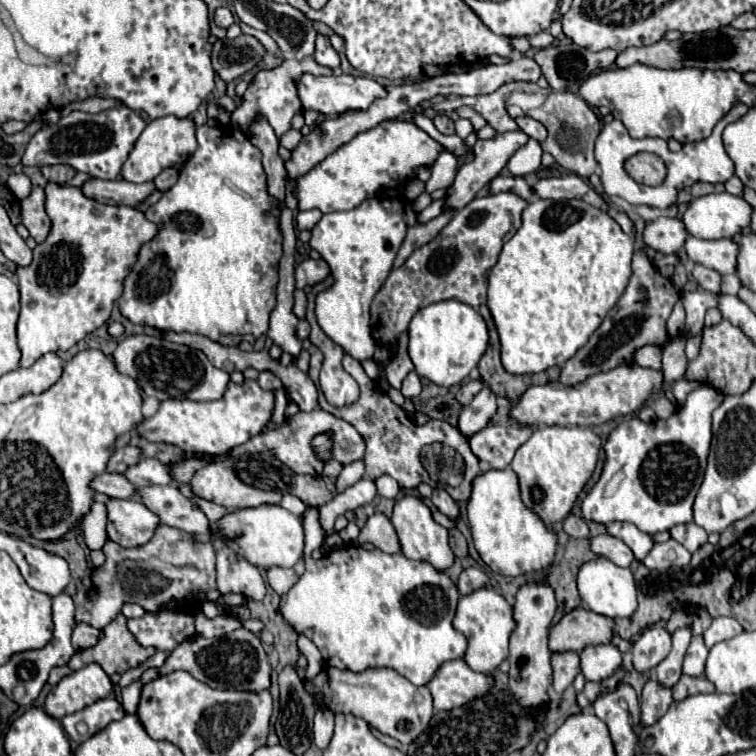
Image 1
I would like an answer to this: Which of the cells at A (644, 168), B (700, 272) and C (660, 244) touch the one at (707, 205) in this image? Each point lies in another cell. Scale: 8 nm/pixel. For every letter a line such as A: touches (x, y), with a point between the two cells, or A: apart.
A: apart
B: apart
C: touches (684, 226)

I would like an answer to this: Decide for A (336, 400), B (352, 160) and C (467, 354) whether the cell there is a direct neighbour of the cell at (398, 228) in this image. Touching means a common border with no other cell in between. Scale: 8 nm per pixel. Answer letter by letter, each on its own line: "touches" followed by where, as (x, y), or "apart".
A: touches (318, 322)
B: touches (354, 207)
C: apart

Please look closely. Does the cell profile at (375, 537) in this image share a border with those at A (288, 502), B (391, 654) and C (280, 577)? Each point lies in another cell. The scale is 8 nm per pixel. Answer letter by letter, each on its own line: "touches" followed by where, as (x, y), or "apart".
A: apart
B: touches (387, 552)
C: apart

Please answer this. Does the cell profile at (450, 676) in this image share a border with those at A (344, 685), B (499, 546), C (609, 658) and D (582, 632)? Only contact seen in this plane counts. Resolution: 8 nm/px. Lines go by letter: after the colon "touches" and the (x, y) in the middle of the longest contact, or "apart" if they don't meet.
A: touches (431, 697)
B: apart
C: apart
D: apart

